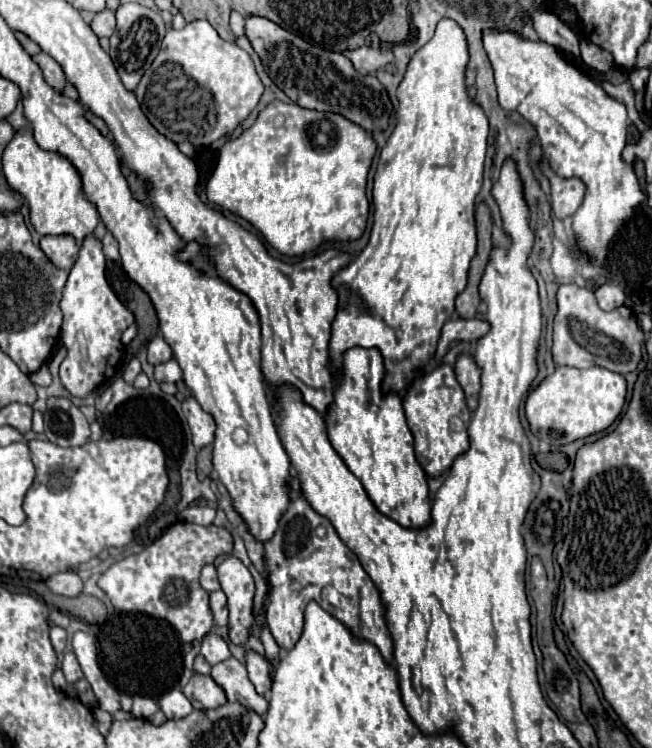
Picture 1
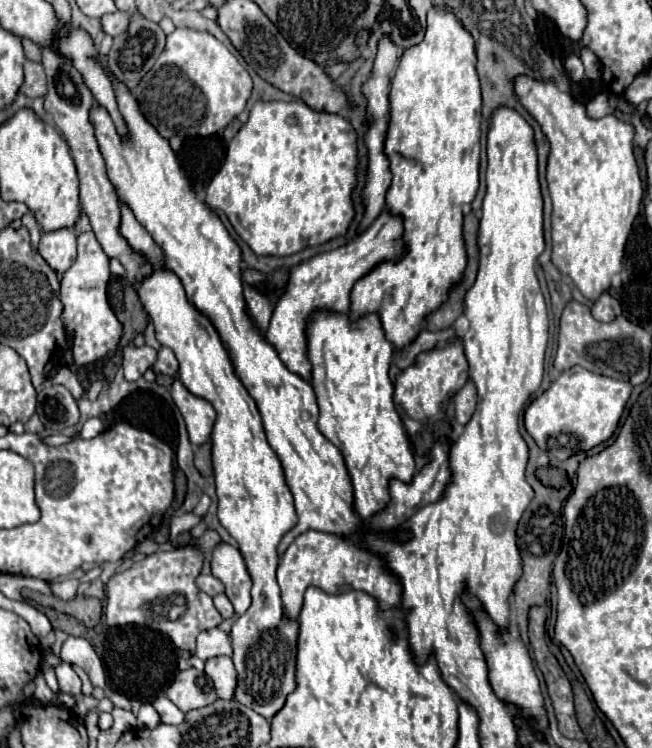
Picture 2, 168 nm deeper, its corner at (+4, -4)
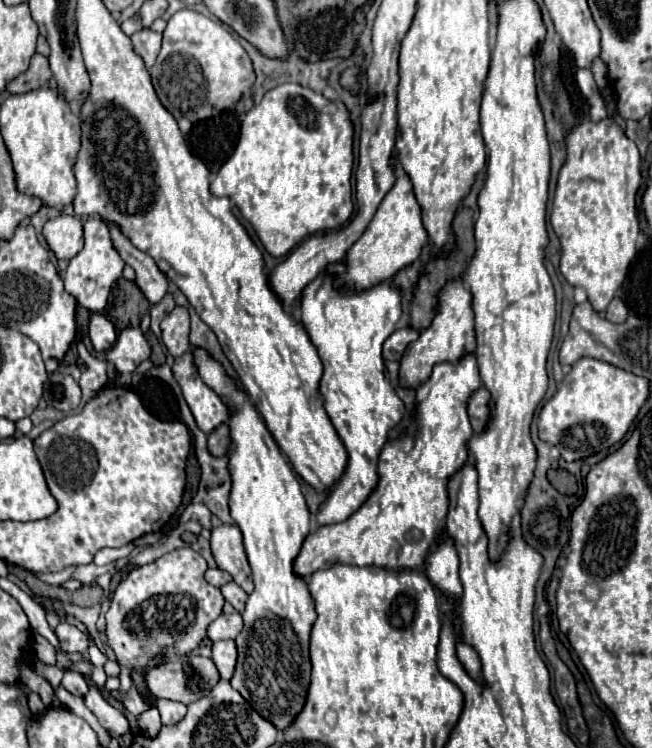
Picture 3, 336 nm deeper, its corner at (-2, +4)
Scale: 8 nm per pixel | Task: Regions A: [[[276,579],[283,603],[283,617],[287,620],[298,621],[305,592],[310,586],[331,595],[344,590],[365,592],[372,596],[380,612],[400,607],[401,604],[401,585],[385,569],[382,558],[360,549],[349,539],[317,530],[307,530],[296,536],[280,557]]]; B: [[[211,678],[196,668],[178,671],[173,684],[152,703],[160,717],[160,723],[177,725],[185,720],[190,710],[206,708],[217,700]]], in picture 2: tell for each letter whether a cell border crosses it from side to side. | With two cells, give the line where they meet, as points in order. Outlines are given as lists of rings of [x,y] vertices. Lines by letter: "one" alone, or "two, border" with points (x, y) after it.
A: one
B: two, border (165, 693), (175, 704), (185, 713)

